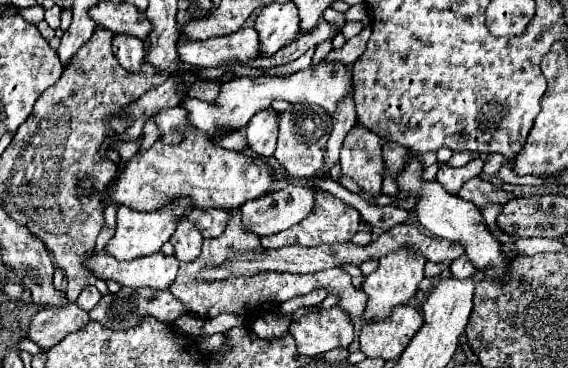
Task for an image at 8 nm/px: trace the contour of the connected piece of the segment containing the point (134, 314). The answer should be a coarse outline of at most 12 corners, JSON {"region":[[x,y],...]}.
{"region":[[123,286],[89,312],[109,330],[147,316],[171,324],[185,306],[171,292]]}

